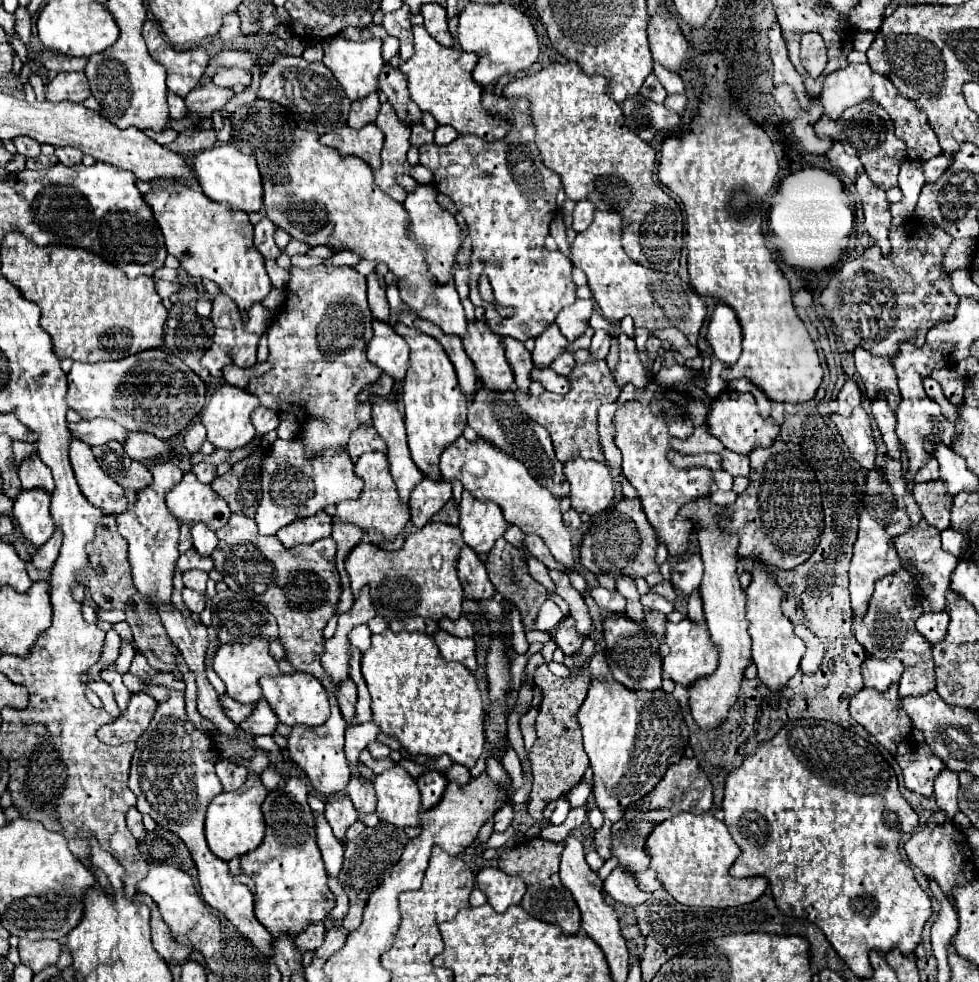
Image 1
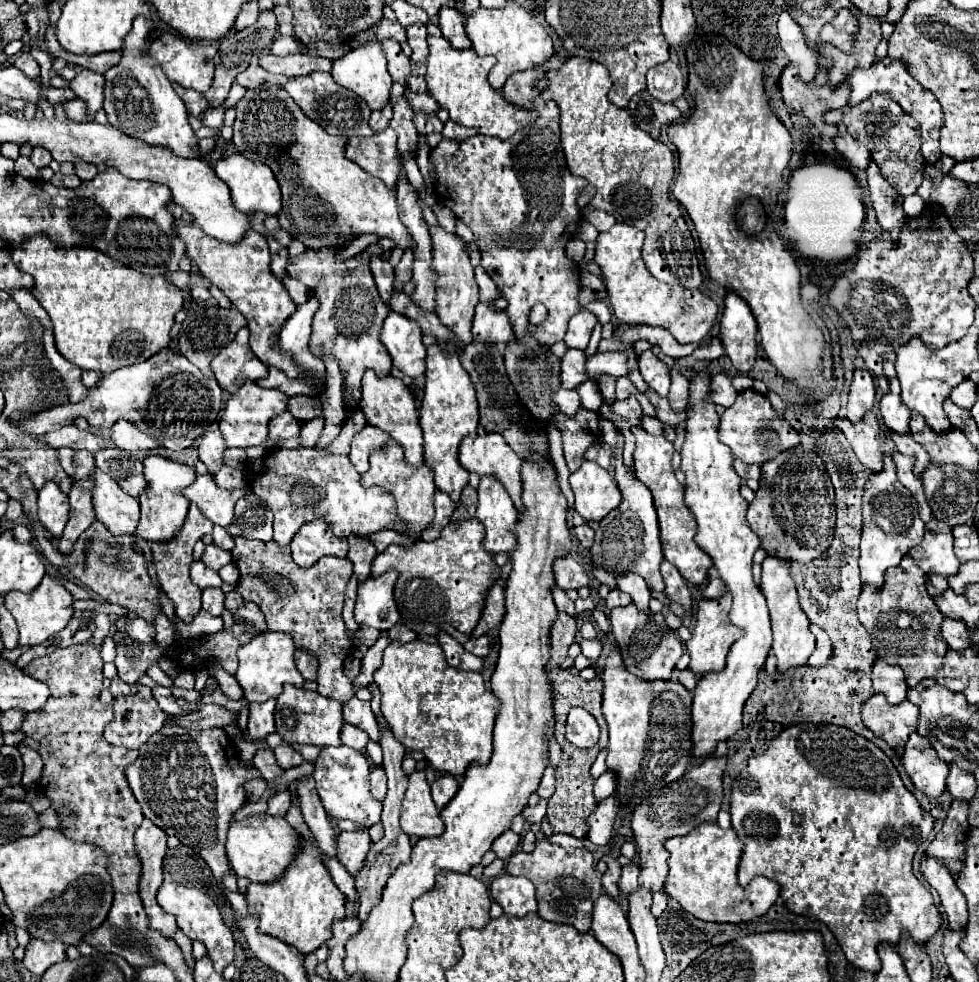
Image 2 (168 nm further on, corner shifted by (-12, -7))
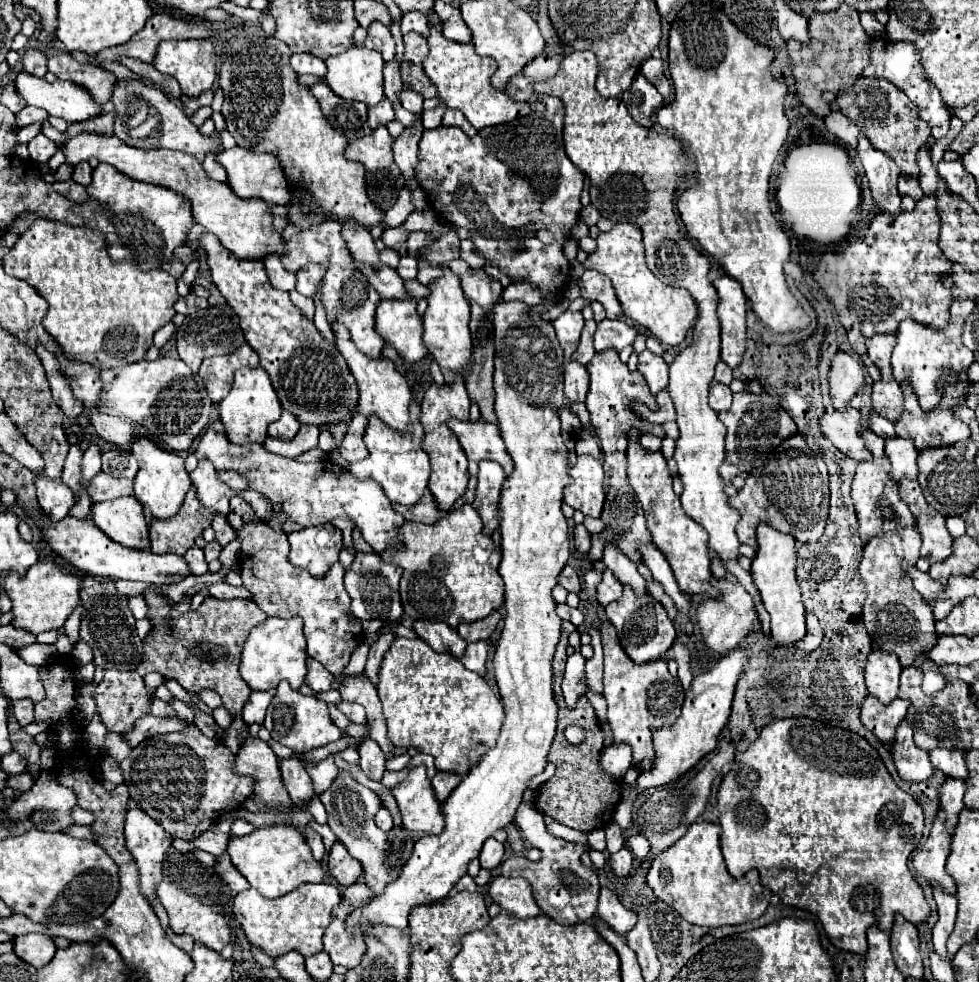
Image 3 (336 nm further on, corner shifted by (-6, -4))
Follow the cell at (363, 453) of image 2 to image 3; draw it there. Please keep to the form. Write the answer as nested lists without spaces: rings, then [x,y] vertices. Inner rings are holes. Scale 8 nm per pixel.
[[[355,414],[347,426],[347,434],[339,446],[339,454],[351,464],[367,458],[367,446],[363,442],[363,432],[367,428],[367,418]]]

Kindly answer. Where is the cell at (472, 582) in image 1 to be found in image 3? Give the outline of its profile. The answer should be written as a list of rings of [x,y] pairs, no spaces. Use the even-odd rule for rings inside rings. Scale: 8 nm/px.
[[[493,612],[491,616],[481,618],[481,620],[475,620],[475,622],[469,622],[469,624],[465,624],[465,626],[459,626],[457,630],[459,630],[459,634],[463,636],[465,642],[487,640],[487,638],[493,634],[493,630],[497,628],[499,620],[501,620],[501,614],[499,614],[499,612]]]

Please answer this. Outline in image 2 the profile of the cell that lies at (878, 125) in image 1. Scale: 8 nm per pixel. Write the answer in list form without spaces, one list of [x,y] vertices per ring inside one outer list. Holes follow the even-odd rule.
[[[873,95],[859,107],[845,105],[843,109],[825,113],[825,121],[831,125],[845,125],[851,137],[871,151],[881,175],[899,191],[901,195],[913,195],[923,181],[925,159],[921,155],[919,123],[915,123],[893,99],[887,95]]]

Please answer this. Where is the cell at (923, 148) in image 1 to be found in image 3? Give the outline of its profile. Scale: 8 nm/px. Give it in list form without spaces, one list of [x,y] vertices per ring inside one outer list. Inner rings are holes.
[[[875,38],[873,44],[871,44],[871,64],[863,70],[863,76],[885,78],[885,80],[893,82],[897,88],[901,88],[909,96],[911,102],[917,104],[921,118],[931,124],[931,136],[935,140],[939,140],[947,134],[951,114],[945,108],[945,102],[941,100],[937,88],[927,80],[925,70],[921,68],[921,62],[919,62],[919,52],[917,52],[913,42],[909,42],[909,40],[891,42],[891,40],[885,40],[885,38]]]

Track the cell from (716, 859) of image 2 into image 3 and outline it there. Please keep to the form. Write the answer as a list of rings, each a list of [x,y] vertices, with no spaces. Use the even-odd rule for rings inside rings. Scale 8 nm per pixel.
[[[697,820],[687,828],[685,836],[651,862],[647,884],[653,894],[667,906],[675,908],[689,924],[709,928],[745,924],[749,920],[757,920],[769,906],[771,892],[761,886],[757,870],[750,870],[739,880],[727,872],[719,848],[719,836],[719,824]]]

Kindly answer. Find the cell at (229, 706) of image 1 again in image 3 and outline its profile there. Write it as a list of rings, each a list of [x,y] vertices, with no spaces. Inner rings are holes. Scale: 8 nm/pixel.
[[[145,714],[145,716],[141,716],[141,718],[135,722],[135,726],[133,726],[131,732],[123,734],[123,740],[129,744],[129,748],[135,748],[137,744],[141,744],[143,740],[147,740],[147,738],[151,738],[151,736],[155,736],[155,734],[179,732],[179,730],[185,728],[185,726],[187,726],[187,724],[181,722],[177,716],[175,716],[175,718],[169,718],[169,720],[159,720],[159,718],[155,718],[155,716]]]

